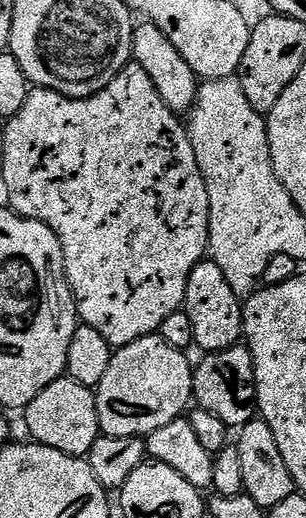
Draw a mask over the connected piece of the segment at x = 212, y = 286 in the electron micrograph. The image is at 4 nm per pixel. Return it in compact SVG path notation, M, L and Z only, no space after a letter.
M203 260L192 268L192 276L188 276L188 288L184 309L188 320L192 320L194 346L202 352L226 350L229 346L237 346L243 341L242 329L243 299L228 284L228 276L220 272L220 268L212 260Z

